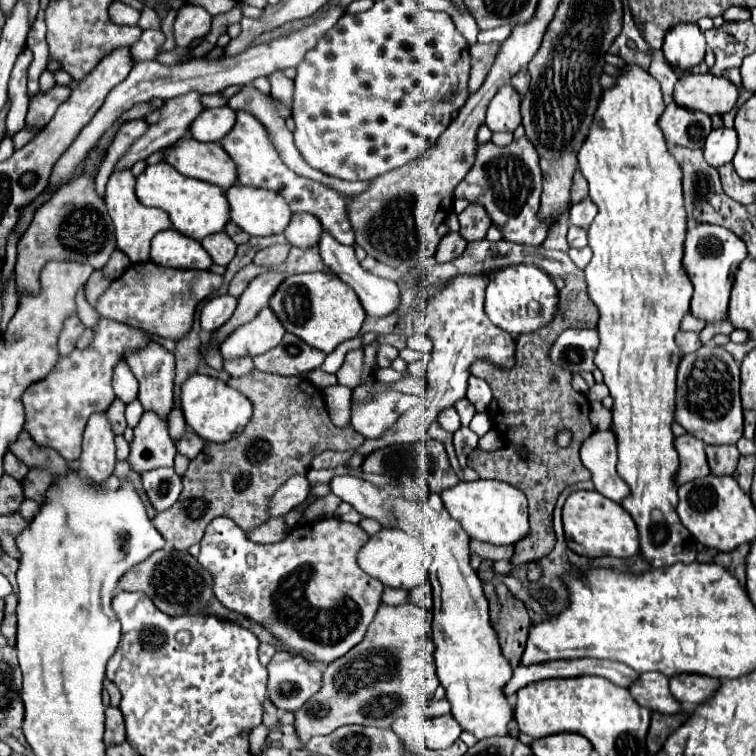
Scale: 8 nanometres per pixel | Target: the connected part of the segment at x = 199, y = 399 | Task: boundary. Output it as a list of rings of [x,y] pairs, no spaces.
[[[194,373],[192,377],[188,377],[188,381],[182,385],[180,405],[182,405],[186,425],[198,437],[202,437],[204,441],[212,441],[212,443],[226,443],[232,437],[240,435],[242,429],[246,427],[246,421],[252,415],[252,405],[240,391],[232,389],[220,379],[200,375],[200,373]]]

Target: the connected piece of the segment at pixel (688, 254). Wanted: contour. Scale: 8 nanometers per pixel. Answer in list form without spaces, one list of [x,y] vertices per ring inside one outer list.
[[[696,225],[688,229],[682,265],[694,287],[690,313],[696,319],[702,319],[704,323],[716,323],[716,321],[728,319],[728,301],[730,301],[732,281],[734,281],[736,269],[746,259],[746,255],[748,253],[746,253],[744,241],[720,225]]]

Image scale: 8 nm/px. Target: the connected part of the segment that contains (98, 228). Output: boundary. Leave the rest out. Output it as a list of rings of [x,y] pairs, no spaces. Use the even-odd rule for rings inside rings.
[[[94,147],[88,153],[86,165],[78,177],[64,183],[42,207],[36,209],[30,227],[26,229],[24,237],[18,243],[18,257],[16,257],[16,295],[36,295],[40,271],[46,261],[76,261],[88,263],[94,269],[102,269],[110,255],[116,249],[116,235],[112,219],[108,217],[104,199],[96,193],[94,175],[90,171],[102,163],[106,153]]]

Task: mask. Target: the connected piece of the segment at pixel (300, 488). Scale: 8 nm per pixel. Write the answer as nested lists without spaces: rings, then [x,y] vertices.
[[[304,475],[300,477],[290,477],[278,491],[276,495],[270,499],[270,517],[276,515],[284,515],[290,509],[294,509],[296,505],[300,505],[310,491],[310,483],[306,481]]]

